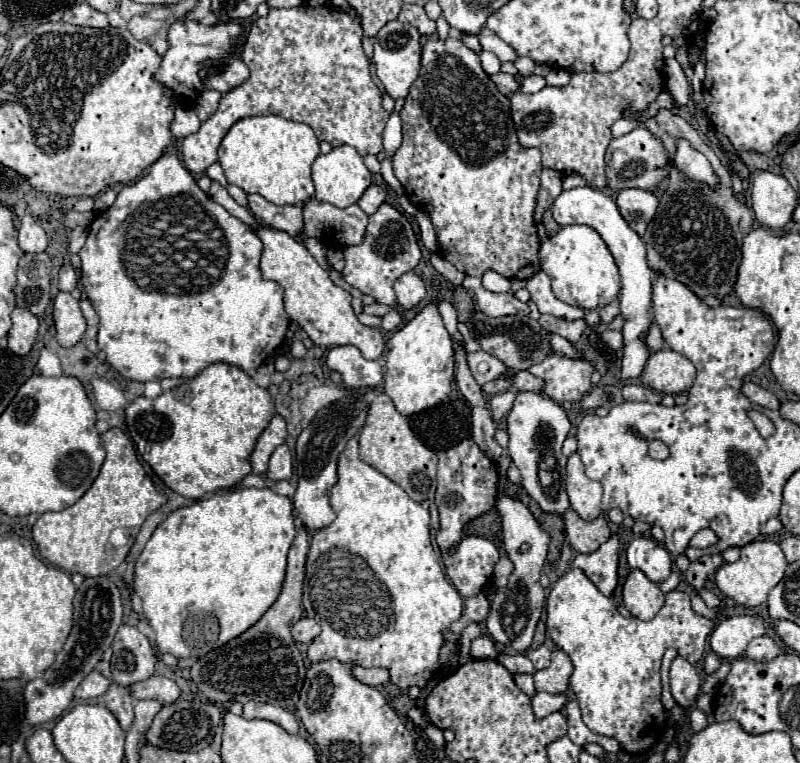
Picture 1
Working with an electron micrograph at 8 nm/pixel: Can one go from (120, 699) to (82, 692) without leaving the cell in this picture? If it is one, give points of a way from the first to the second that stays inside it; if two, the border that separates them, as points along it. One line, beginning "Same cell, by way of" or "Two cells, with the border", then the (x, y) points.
Two cells, with the border (104, 694), (108, 691), (108, 688), (111, 686), (112, 682)

